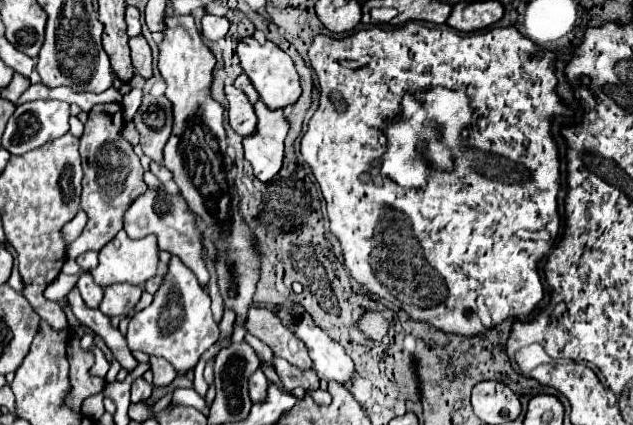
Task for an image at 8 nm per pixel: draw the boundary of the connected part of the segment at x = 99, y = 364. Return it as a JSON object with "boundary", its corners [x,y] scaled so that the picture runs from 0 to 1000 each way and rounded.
{"boundary":[[[148,812],[148,816],[142,816],[142,821],[145,821],[145,831],[148,831],[148,859],[145,859],[142,878],[145,878],[145,882],[152,882],[152,887],[167,887],[171,864],[174,864],[174,854],[171,854],[167,835],[164,835],[152,812]]]}

